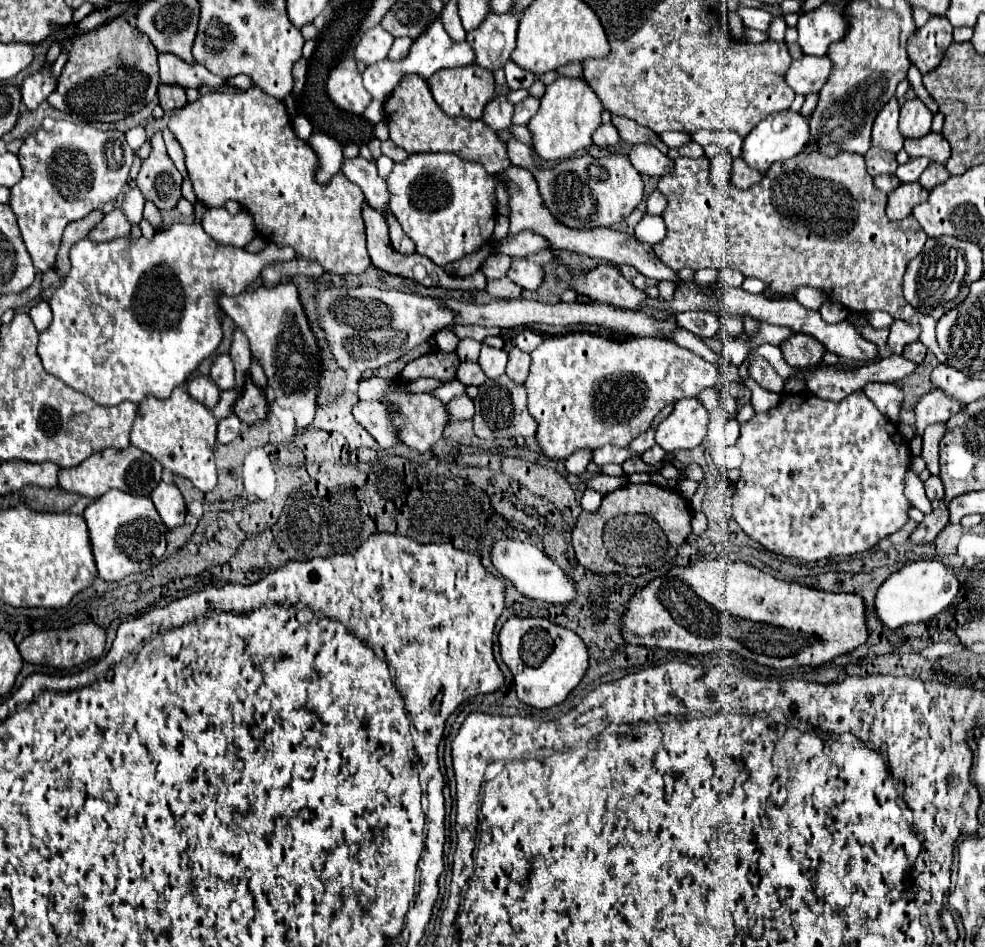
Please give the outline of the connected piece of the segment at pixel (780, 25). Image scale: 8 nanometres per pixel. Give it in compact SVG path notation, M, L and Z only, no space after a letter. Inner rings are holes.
M776 18L776 20L772 20L770 30L768 30L770 40L782 42L782 40L784 40L784 32L786 32L786 22L784 22L784 18Z

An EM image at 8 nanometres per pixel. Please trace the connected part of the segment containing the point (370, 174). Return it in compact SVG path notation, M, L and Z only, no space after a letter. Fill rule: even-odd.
M356 156L350 160L342 158L340 170L348 176L348 180L360 186L368 204L372 204L372 208L384 214L384 210L388 208L388 190L386 190L386 182L378 176L376 164L364 160L362 156Z

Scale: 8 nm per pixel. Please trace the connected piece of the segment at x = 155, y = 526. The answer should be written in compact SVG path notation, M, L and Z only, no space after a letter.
M120 490L106 492L84 510L82 516L88 524L90 546L100 578L114 582L134 572L146 572L164 556L168 528L154 510L156 508L150 498L126 494Z

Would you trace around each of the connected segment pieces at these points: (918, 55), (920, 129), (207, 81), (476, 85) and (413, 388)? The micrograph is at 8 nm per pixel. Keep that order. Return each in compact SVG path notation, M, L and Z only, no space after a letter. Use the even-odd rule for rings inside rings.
M932 16L922 28L908 38L908 58L922 72L936 68L952 44L952 24L944 16Z
M906 100L900 108L900 132L904 138L926 136L932 124L932 112L918 100Z
M160 54L158 56L159 77L162 84L180 84L184 88L218 88L224 90L228 86L228 80L222 76L216 76L208 72L202 64L188 64L180 60L174 54Z
M464 66L464 68L452 68L452 70L440 70L428 78L430 92L438 106L448 116L468 116L468 118L482 118L484 106L498 96L494 74L488 72L482 66Z
M420 378L420 380L414 380L408 390L410 392L432 392L434 388L438 388L442 382L440 380L430 380L430 378Z

